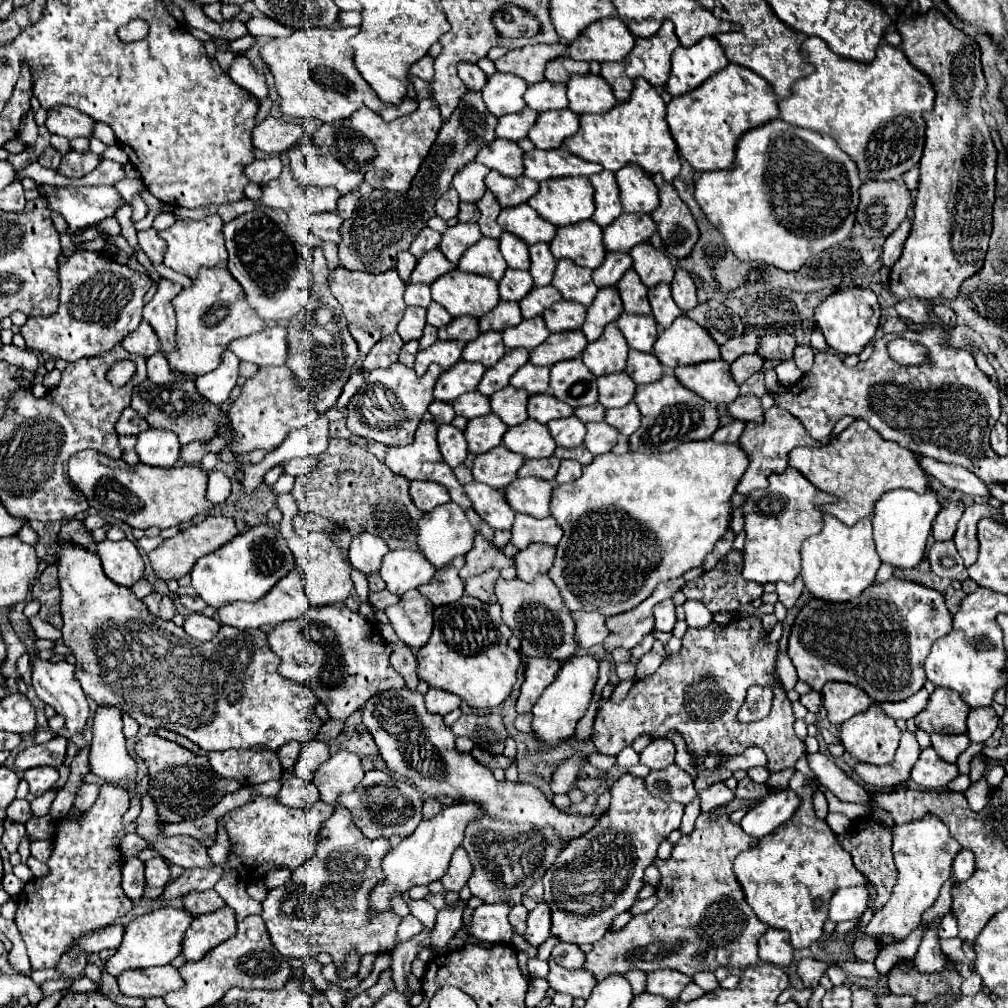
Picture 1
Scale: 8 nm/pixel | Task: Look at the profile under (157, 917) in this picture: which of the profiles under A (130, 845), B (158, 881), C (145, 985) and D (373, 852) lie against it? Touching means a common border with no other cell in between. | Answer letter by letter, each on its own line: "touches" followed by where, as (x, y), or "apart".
A: apart
B: apart
C: touches (142, 969)
D: apart

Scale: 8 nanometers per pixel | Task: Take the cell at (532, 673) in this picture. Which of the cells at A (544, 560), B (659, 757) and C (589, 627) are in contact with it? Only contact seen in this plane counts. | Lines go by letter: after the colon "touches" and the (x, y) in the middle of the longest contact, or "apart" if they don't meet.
A: apart
B: apart
C: apart

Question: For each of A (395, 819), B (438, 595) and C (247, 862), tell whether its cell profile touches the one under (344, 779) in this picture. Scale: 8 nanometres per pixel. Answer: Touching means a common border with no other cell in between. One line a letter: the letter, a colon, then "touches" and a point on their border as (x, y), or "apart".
A: touches (353, 790)
B: apart
C: touches (325, 802)

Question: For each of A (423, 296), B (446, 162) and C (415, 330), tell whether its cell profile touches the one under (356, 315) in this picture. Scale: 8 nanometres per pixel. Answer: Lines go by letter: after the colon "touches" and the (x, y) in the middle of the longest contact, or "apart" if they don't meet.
A: touches (403, 296)
B: touches (365, 271)
C: touches (400, 319)

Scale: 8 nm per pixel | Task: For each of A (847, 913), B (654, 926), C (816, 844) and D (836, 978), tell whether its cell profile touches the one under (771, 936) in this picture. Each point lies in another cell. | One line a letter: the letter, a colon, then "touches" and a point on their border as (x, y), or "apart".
A: apart
B: touches (757, 944)
C: touches (787, 931)
D: apart

